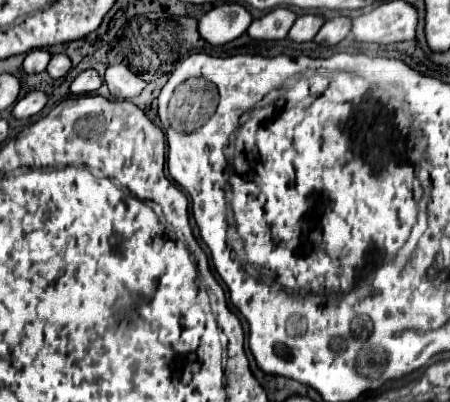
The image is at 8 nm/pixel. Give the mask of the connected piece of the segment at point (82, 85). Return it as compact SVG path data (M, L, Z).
M88 69L88 71L82 71L70 85L70 91L74 95L88 95L88 93L96 93L102 85L102 79L98 75L98 71L94 69Z

